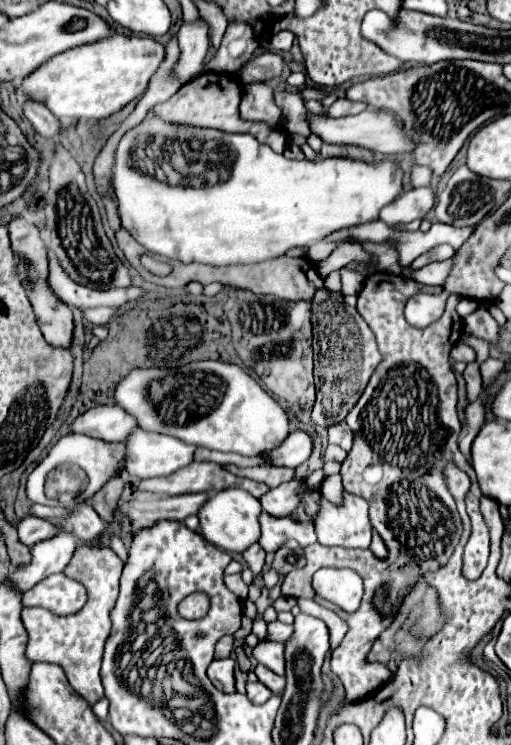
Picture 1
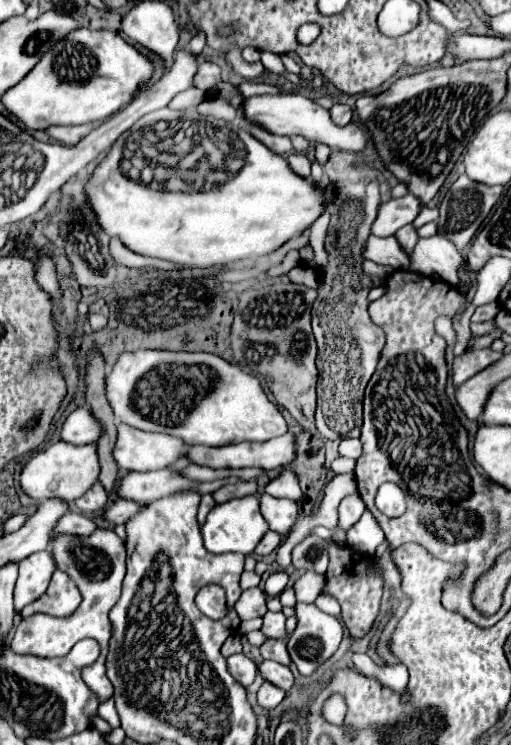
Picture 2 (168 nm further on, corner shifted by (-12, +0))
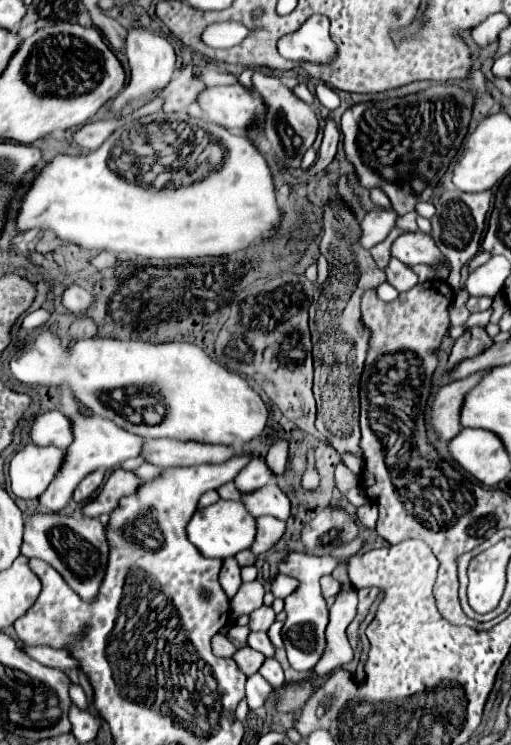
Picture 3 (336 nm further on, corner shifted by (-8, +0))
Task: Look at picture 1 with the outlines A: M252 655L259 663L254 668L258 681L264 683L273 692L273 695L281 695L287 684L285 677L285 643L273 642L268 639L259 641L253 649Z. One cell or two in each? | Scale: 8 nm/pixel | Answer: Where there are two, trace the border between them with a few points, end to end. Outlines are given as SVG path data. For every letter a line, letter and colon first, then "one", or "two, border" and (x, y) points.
A: two, border (259, 664), (262, 663), (277, 674), (284, 676)

